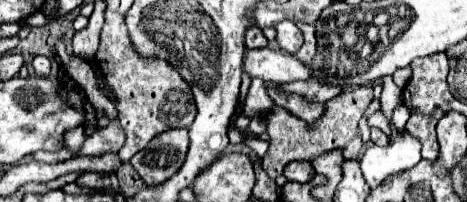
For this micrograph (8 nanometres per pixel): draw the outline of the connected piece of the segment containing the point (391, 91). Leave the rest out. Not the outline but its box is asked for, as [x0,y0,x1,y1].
[380,76,402,140]

